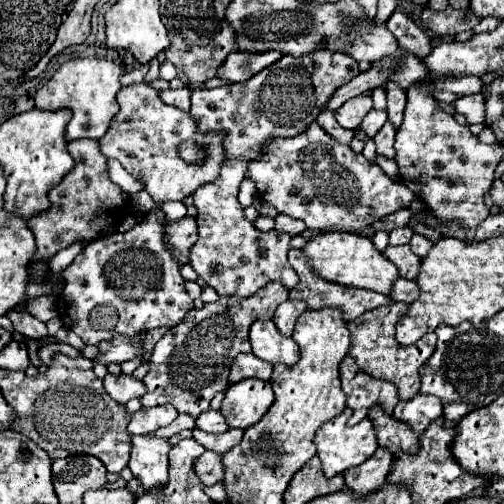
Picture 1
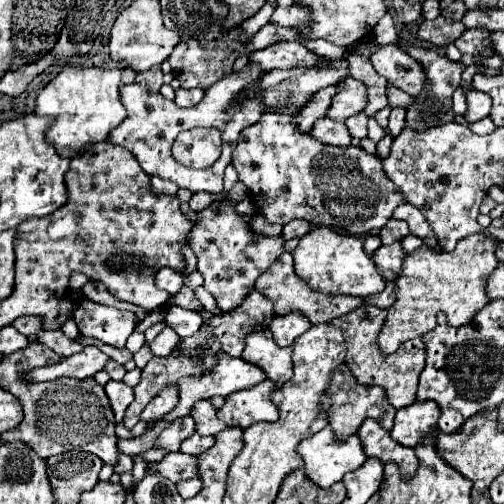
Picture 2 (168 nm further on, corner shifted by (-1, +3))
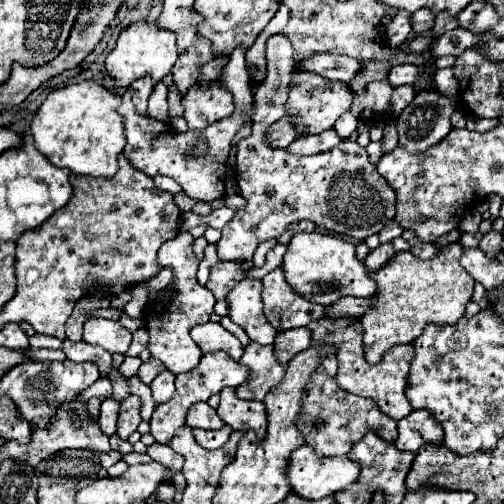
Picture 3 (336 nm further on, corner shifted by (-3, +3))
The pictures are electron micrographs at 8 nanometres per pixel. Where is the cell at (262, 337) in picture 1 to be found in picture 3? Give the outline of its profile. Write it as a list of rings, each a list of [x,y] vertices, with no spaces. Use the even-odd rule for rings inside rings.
[[[251,342],[245,346],[245,354],[239,360],[251,368],[251,376],[237,388],[237,396],[245,400],[263,400],[265,394],[279,384],[287,372],[287,364],[275,358],[273,346],[261,346]]]

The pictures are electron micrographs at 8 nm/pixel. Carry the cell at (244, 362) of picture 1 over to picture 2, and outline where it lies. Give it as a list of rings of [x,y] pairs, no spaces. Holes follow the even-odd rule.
[[[221,352],[221,354],[217,356],[217,364],[215,364],[215,368],[213,368],[211,372],[205,372],[203,376],[197,376],[197,378],[191,378],[191,376],[189,376],[189,378],[177,380],[177,386],[179,386],[179,404],[173,408],[173,412],[165,414],[165,418],[161,418],[161,420],[173,422],[173,420],[177,420],[177,418],[189,416],[191,406],[193,406],[195,402],[199,402],[199,400],[209,400],[209,398],[213,398],[213,396],[223,396],[223,398],[225,398],[225,396],[231,394],[231,392],[245,390],[245,388],[249,388],[249,386],[253,386],[253,384],[257,384],[257,382],[263,382],[263,380],[265,380],[265,374],[263,374],[255,364],[249,364],[249,362],[241,360],[241,358],[233,358],[233,356],[225,354],[225,352]]]

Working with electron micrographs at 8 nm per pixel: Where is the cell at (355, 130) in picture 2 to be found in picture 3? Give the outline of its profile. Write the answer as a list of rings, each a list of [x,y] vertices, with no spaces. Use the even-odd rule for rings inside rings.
[[[345,112],[337,122],[335,122],[335,130],[339,132],[339,136],[345,140],[345,138],[349,138],[355,130],[357,130],[357,122],[359,122],[359,118],[357,116],[351,116],[351,112]]]

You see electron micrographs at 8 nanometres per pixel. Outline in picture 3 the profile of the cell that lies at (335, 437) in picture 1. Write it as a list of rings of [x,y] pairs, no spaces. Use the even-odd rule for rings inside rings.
[[[303,444],[301,448],[297,448],[291,454],[291,460],[289,460],[291,490],[303,498],[309,498],[309,500],[321,500],[329,494],[335,494],[335,492],[347,488],[357,478],[359,478],[359,464],[349,460],[347,454],[323,458],[323,456],[317,456],[317,452],[313,452],[313,448],[309,444]]]

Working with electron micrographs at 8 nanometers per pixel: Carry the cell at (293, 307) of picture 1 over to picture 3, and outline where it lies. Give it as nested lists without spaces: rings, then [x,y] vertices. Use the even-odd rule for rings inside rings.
[[[291,328],[287,332],[279,332],[275,338],[275,356],[281,362],[289,362],[297,352],[311,344],[311,332],[307,328]]]

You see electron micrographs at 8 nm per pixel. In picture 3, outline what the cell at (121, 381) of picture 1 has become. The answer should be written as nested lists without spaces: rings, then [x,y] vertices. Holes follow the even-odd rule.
[[[105,398],[103,404],[101,404],[101,414],[99,414],[99,424],[101,424],[101,430],[111,436],[115,434],[117,430],[117,418],[119,418],[119,408],[121,408],[121,402],[115,400],[115,398]]]

